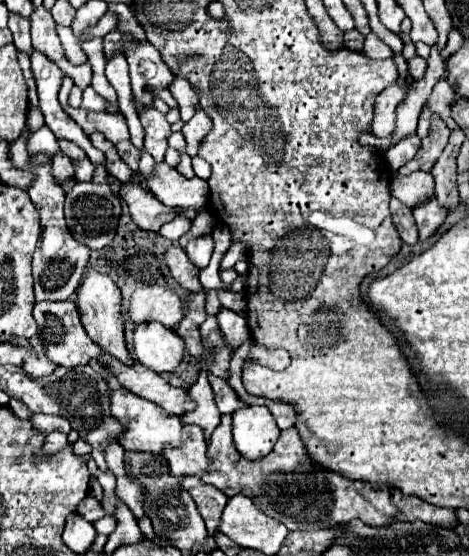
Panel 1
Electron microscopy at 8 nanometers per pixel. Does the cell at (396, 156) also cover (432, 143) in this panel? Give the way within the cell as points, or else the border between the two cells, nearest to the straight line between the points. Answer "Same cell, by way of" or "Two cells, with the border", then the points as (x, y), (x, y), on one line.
Two cells, with the border (396, 174), (397, 171), (408, 160), (411, 160), (414, 156), (416, 156), (419, 147), (421, 146), (422, 136)

